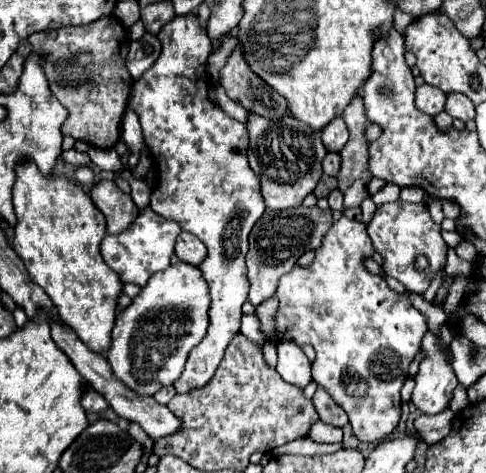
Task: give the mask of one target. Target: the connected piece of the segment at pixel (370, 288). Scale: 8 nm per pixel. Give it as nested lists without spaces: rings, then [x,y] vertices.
[[[342,217],[328,231],[322,247],[316,249],[314,261],[306,267],[296,265],[280,279],[276,291],[276,297],[280,299],[276,315],[278,339],[288,339],[298,345],[310,343],[316,349],[312,379],[348,413],[352,431],[362,443],[380,443],[396,429],[401,418],[400,389],[406,381],[408,365],[420,351],[422,337],[428,331],[426,315],[414,309],[406,295],[392,291],[382,277],[370,273],[362,265],[364,257],[370,257],[372,253],[374,247],[366,233],[366,225]]]

